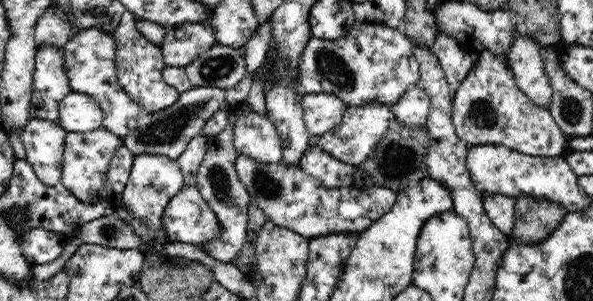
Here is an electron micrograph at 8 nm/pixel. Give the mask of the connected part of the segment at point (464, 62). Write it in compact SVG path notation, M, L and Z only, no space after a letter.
M437 30L437 36L432 44L434 55L440 61L440 67L444 69L446 80L452 86L452 91L462 84L462 80L468 76L468 72L476 66L476 53L472 53L460 46L451 36L446 36Z

